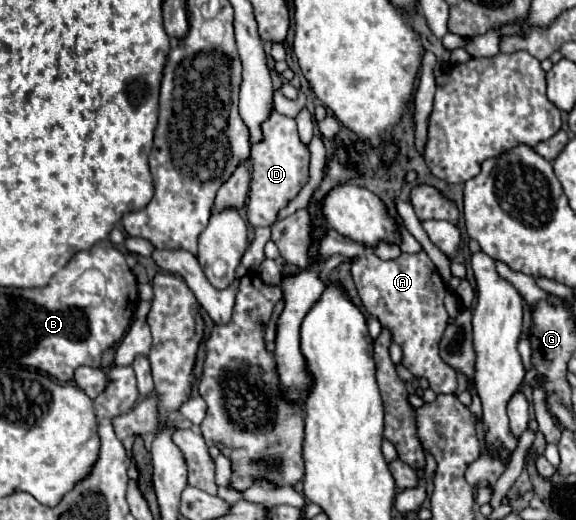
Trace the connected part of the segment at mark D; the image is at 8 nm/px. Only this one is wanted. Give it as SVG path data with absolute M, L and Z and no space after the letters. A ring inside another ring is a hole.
M271 108L267 122L261 126L263 140L251 148L251 190L247 202L247 218L253 226L271 226L281 208L285 208L299 190L309 182L309 148L299 140L295 118L279 114Z

